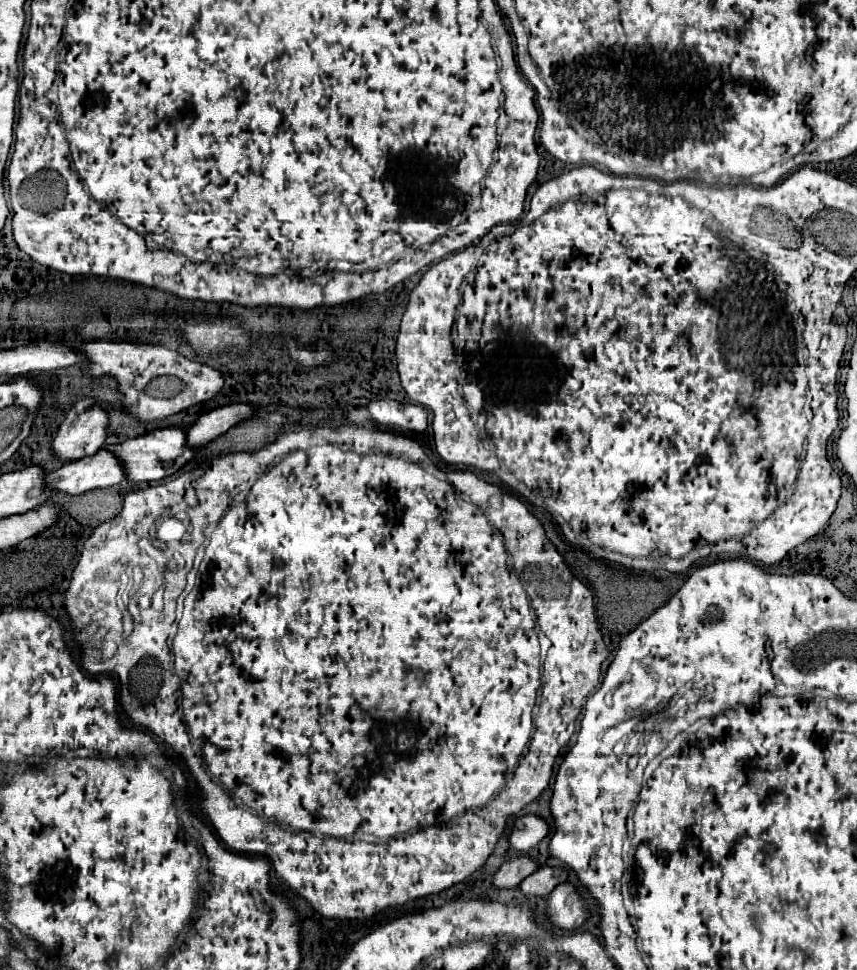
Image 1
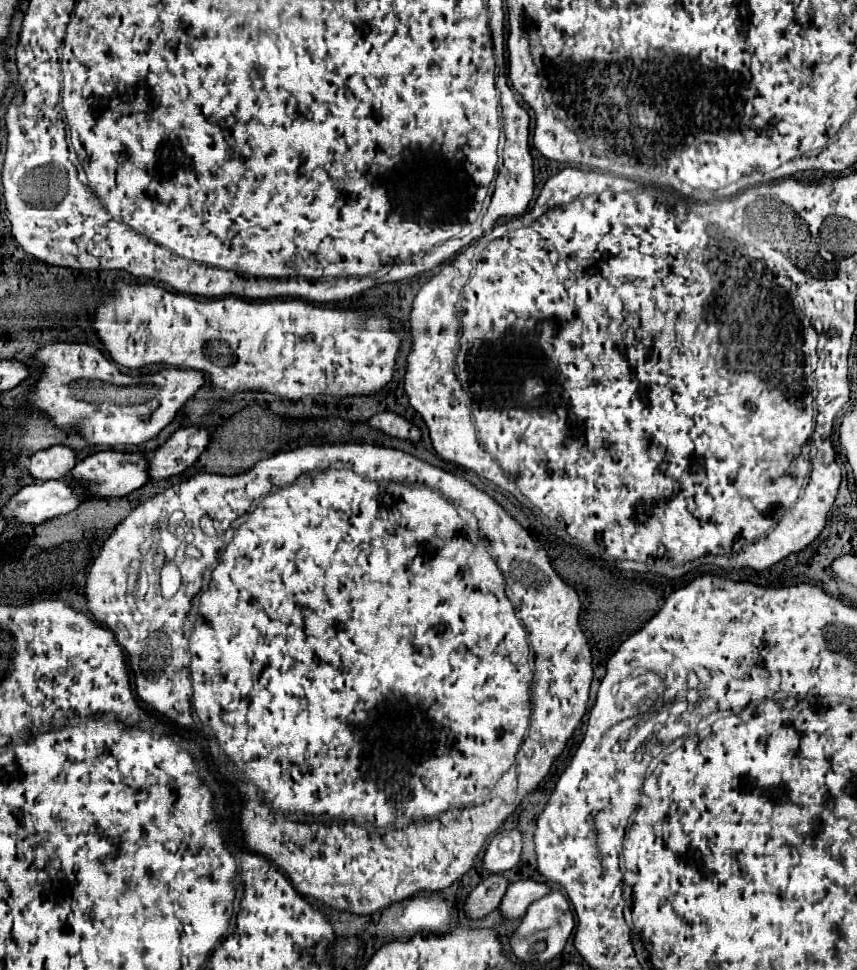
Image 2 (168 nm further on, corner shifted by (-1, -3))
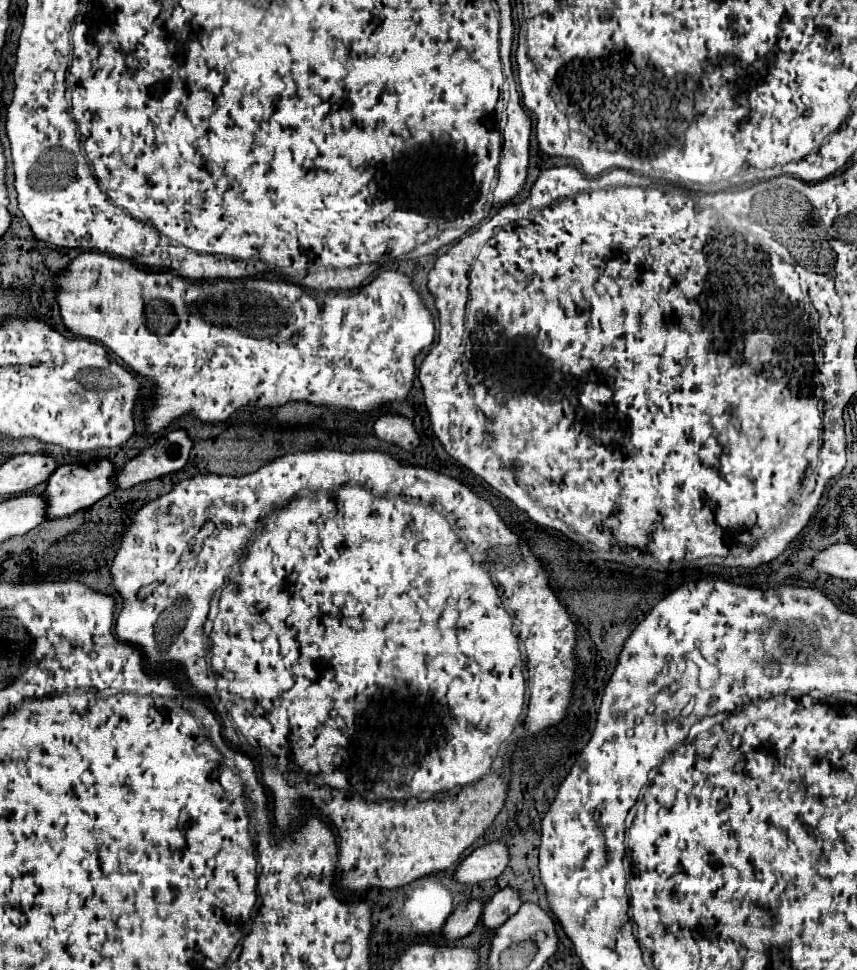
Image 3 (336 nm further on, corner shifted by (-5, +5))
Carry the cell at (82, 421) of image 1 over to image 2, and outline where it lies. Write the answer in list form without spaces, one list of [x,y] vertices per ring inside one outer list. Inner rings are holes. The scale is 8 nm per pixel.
[[[53,446],[41,452],[35,452],[29,458],[29,476],[33,480],[57,480],[57,478],[65,478],[71,468],[77,464],[77,454],[75,450],[67,448],[67,446]]]

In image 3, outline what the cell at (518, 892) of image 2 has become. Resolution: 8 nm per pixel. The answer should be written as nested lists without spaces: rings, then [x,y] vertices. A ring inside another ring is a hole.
[[[503,888],[485,904],[481,922],[485,924],[485,928],[499,928],[501,924],[505,924],[507,918],[511,918],[521,908],[521,904],[523,900],[519,890]]]

